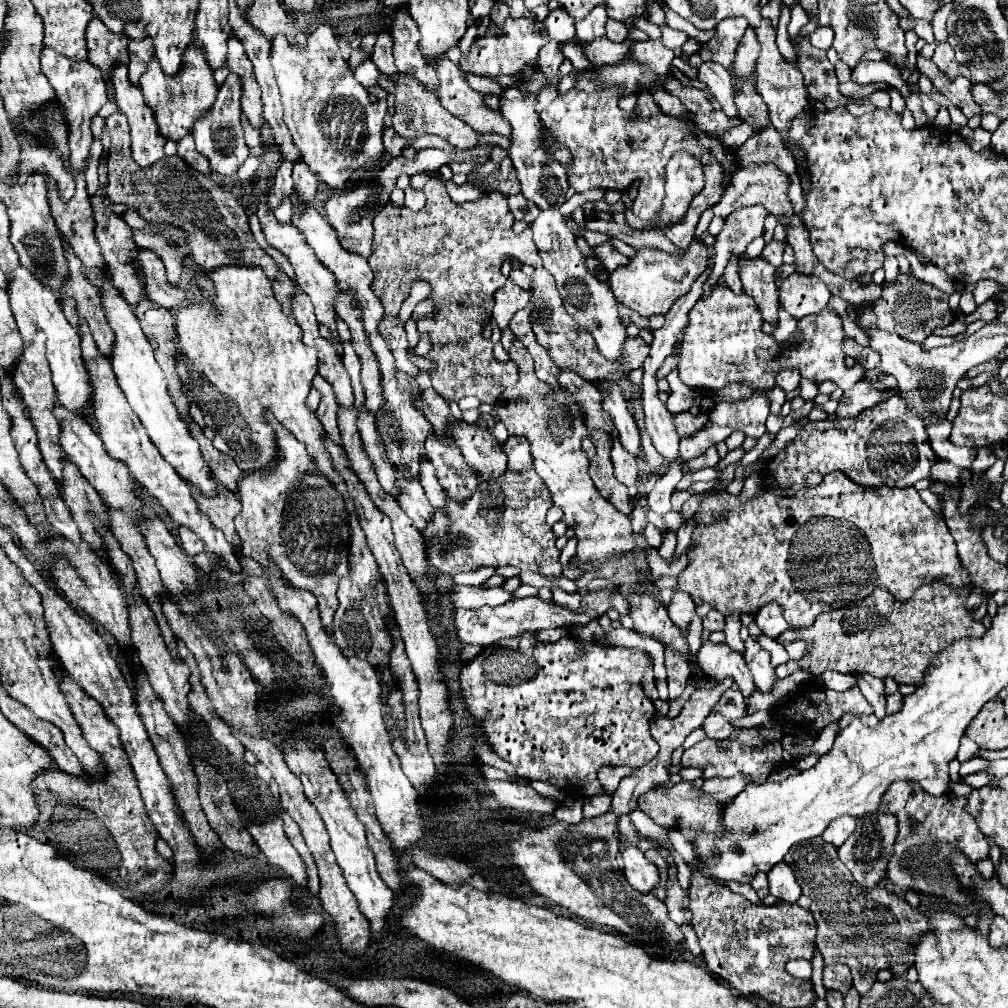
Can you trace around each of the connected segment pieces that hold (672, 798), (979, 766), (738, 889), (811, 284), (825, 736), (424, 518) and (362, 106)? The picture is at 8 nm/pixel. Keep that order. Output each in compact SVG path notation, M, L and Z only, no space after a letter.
M682 781L682 783L674 785L672 789L652 789L650 793L644 793L638 799L638 807L662 829L682 831L682 835L688 843L692 843L692 839L696 839L696 835L694 835L696 831L716 831L716 827L720 827L720 811L724 811L724 803L702 793L702 789L696 789L690 781Z
M973 758L963 762L960 765L960 776L964 778L969 774L981 771L988 767L989 763L989 760L983 758Z
M726 883L726 887L728 887L732 893L740 893L740 895L744 895L746 899L752 899L752 903L760 903L756 891L754 891L748 883Z
M792 273L786 281L780 283L778 297L780 305L792 317L802 319L804 315L820 313L830 299L830 291L820 279L808 279L804 275L800 277L798 273Z
M838 721L830 723L828 727L824 727L824 731L820 733L820 737L810 745L810 747L802 747L800 753L808 753L808 755L826 755L832 749L834 743L834 735L838 733Z
M396 479L396 483L400 487L402 509L412 519L412 523L416 525L416 529L420 529L424 533L424 527L426 527L428 519L432 519L432 515L434 515L434 507L428 503L422 485L418 481L412 481L412 483L404 481L402 483L400 479Z
M320 25L308 37L306 49L290 45L284 35L276 35L270 61L280 85L284 123L310 171L330 189L346 189L352 183L354 171L374 169L386 153L382 135L388 105L386 99L372 103L368 91L354 79L334 29Z

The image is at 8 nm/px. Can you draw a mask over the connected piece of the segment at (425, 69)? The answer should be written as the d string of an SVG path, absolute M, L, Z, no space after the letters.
M406 9L394 15L392 39L394 39L394 57L398 71L416 77L420 83L430 87L430 91L436 91L438 75L420 53L420 33Z

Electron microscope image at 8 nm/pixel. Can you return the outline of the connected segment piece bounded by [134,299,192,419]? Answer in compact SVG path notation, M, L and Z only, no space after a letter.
M142 299L134 313L142 325L142 331L150 345L154 347L154 355L158 359L158 365L162 367L168 383L168 391L172 397L181 417L190 417L190 401L182 392L182 383L175 369L175 358L178 355L177 346L174 341L174 323L176 313L168 311L166 307L156 305L150 299Z

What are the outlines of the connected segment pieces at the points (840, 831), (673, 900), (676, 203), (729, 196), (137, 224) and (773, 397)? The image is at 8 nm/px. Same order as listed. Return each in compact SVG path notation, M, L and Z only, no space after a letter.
M844 815L834 820L834 823L824 831L824 841L840 847L856 828L856 818L850 815Z
M668 879L666 883L666 899L664 899L670 919L680 927L680 925L690 925L692 913L690 913L690 903L688 903L688 893L680 887L678 879Z
M678 151L665 170L665 188L668 188L668 195L664 199L660 215L664 221L676 221L686 213L692 197L705 184L702 164L692 153Z
M750 165L746 169L738 169L738 173L732 177L732 185L724 191L720 203L714 205L712 211L716 217L726 219L732 211L736 211L744 205L762 203L780 221L782 215L792 215L792 203L788 199L788 187L790 187L790 175L780 171L776 165L770 165L770 169L766 169L764 165Z
M126 207L126 211L124 211L124 221L136 231L140 231L140 229L146 229L148 227L148 223L138 215L138 211L136 209L132 209L132 207Z
M772 387L770 391L766 391L766 397L768 397L768 401L770 401L770 405L772 405L772 413L780 413L780 409L782 409L782 405L784 405L784 401L786 401L786 393L784 393L784 389L782 387Z

